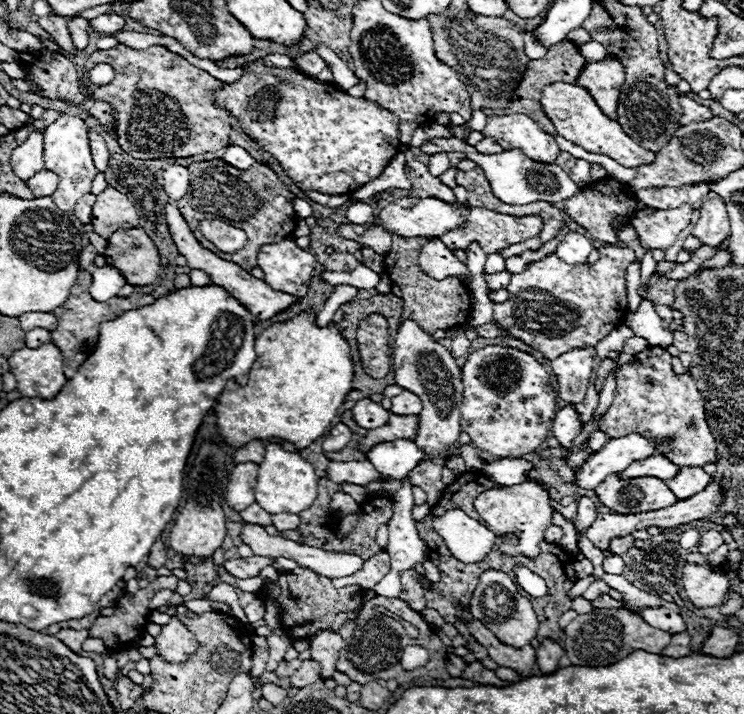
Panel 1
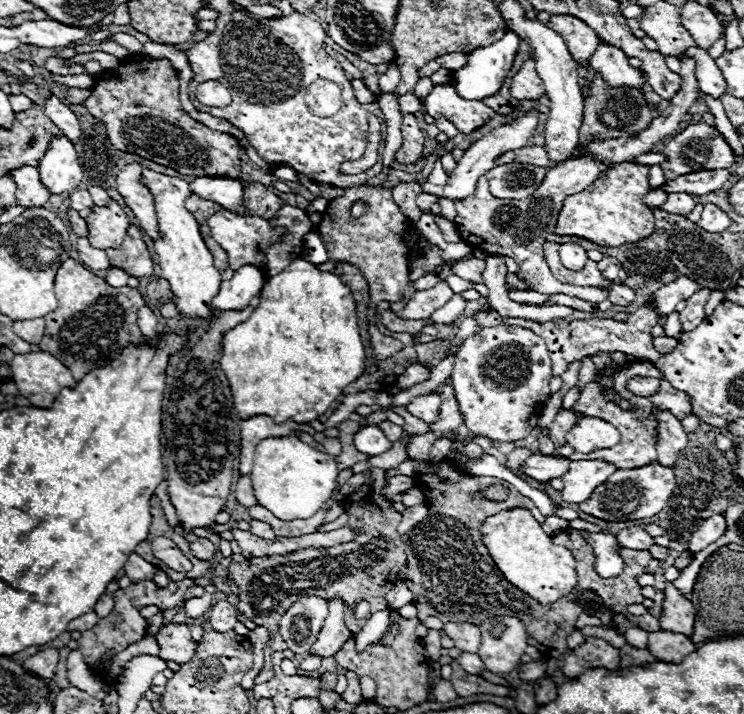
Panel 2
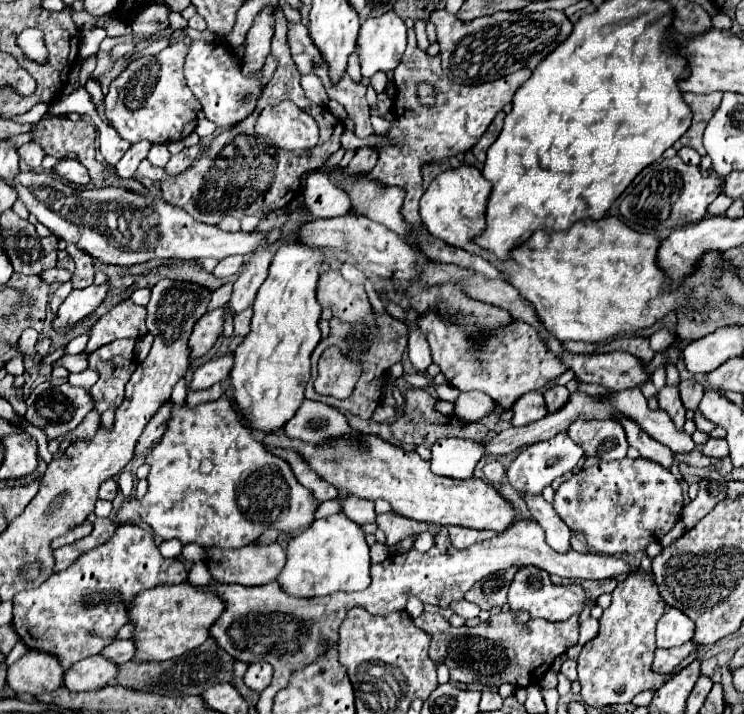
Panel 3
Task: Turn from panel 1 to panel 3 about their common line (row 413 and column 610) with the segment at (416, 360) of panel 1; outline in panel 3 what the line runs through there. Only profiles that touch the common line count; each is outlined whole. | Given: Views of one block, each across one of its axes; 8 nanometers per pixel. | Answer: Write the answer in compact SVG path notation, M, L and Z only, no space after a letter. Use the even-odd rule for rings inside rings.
M578 420L570 426L568 436L582 446L584 454L598 460L626 458L628 442L620 422L614 420Z

